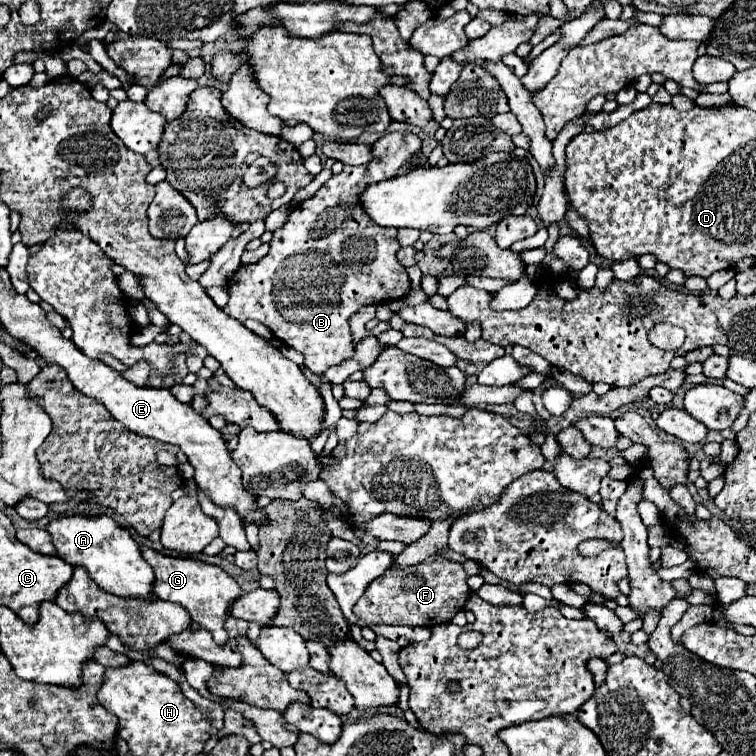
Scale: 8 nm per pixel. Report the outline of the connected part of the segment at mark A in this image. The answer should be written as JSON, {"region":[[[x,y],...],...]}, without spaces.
{"region":[[[61,516],[51,520],[47,532],[53,538],[57,556],[71,566],[83,568],[89,578],[105,592],[121,598],[153,598],[153,568],[143,560],[139,544],[131,534],[115,524],[109,516],[85,518],[85,516]]]}

